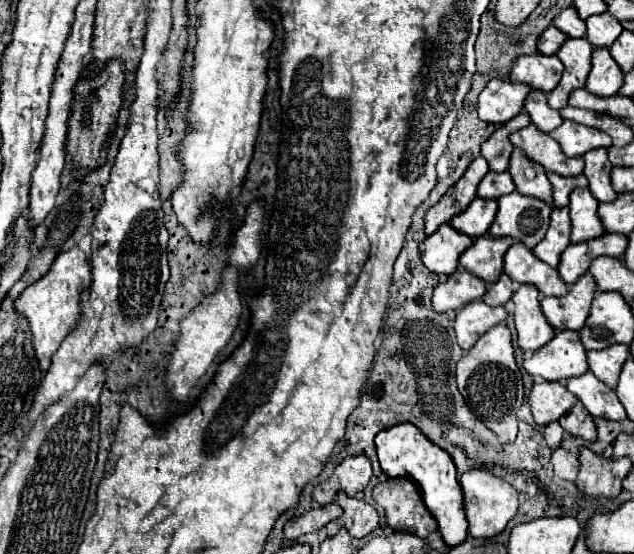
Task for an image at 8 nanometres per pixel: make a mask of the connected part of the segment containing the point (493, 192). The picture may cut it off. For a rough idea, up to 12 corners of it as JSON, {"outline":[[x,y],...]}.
{"outline":[[488,172],[478,196],[498,200],[516,190],[508,172]]}

